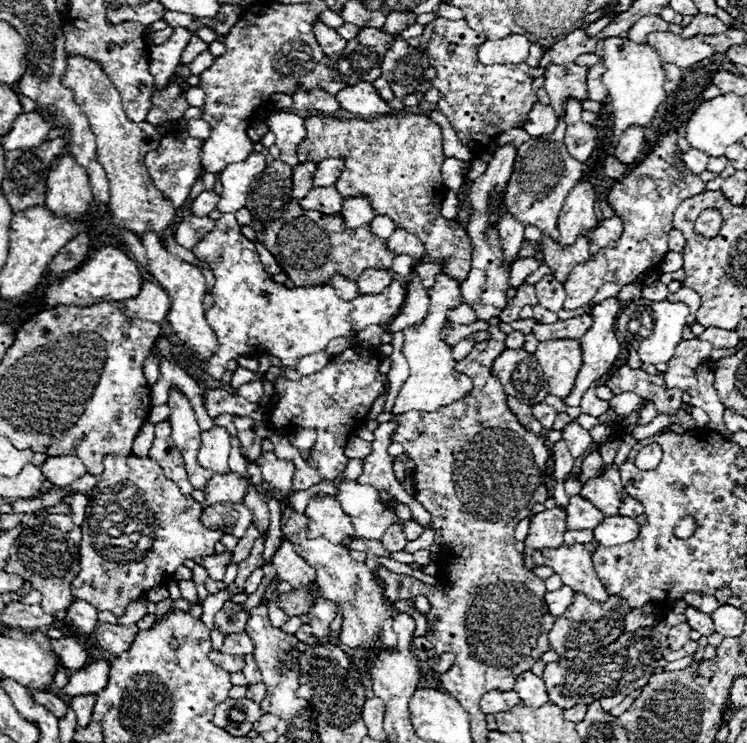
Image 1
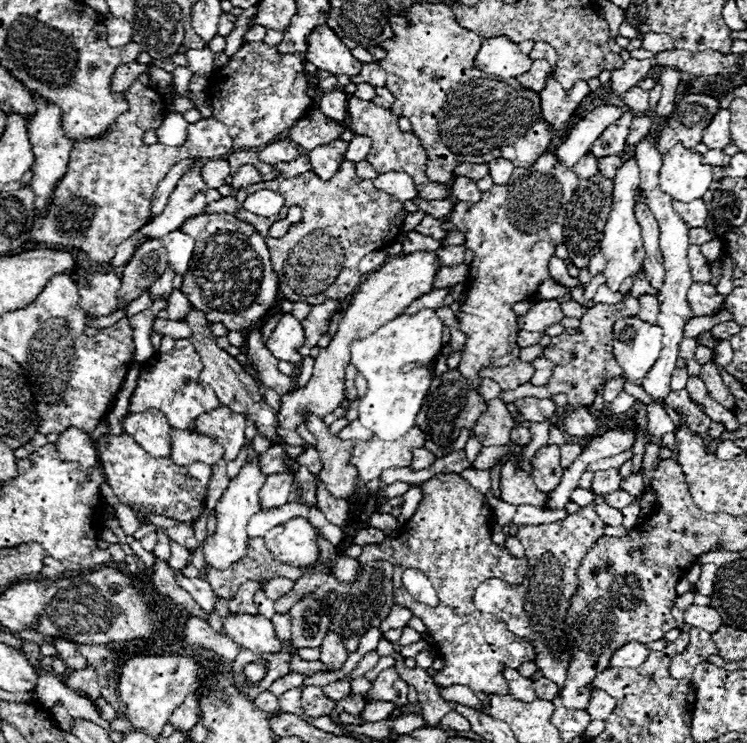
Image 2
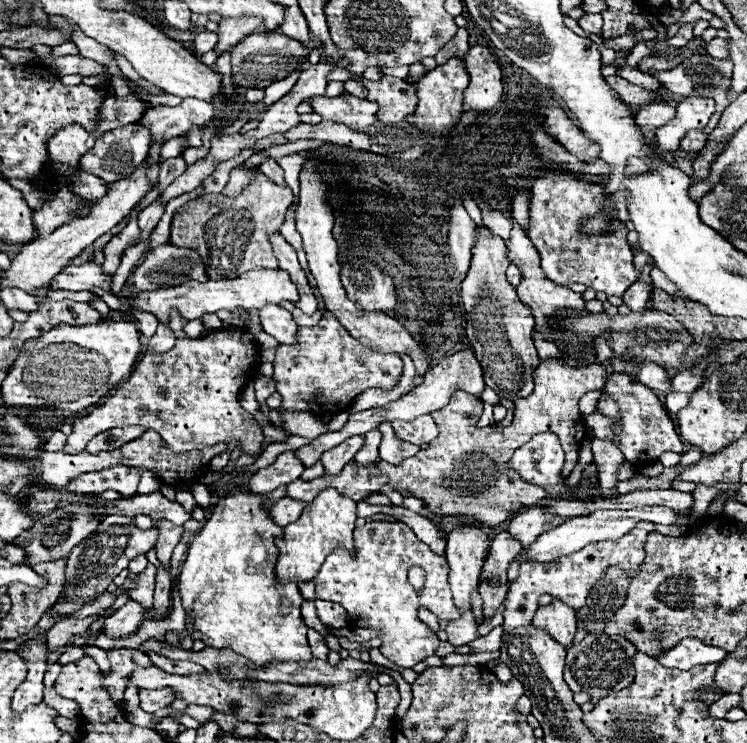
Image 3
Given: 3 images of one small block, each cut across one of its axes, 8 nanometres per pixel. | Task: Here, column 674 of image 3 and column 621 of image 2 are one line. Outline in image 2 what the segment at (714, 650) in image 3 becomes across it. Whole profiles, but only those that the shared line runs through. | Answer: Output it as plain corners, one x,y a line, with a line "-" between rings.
626,642
626,646
620,646
614,656
610,658
610,668
638,668
646,658
650,650
646,650
640,642

